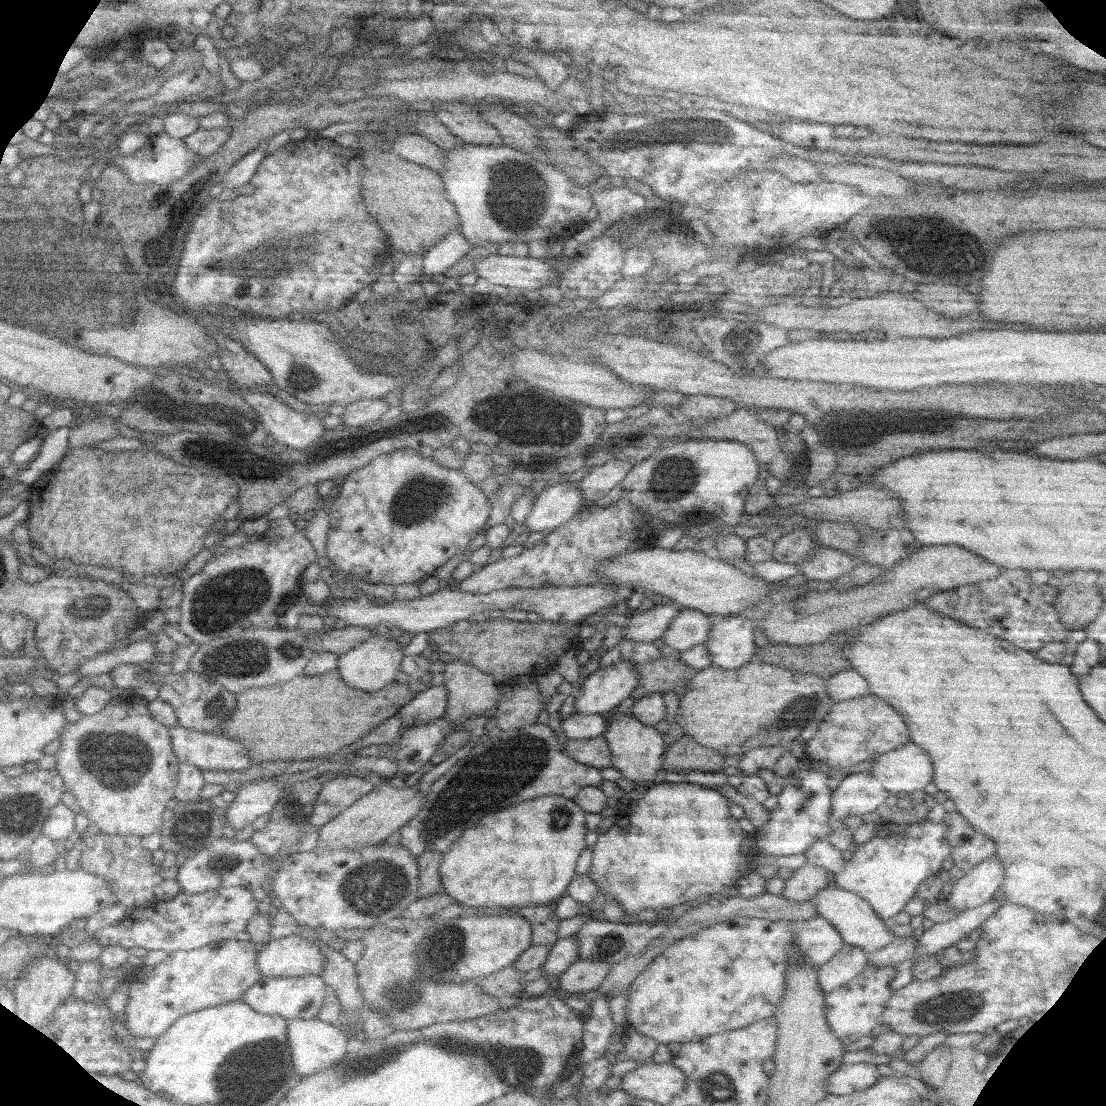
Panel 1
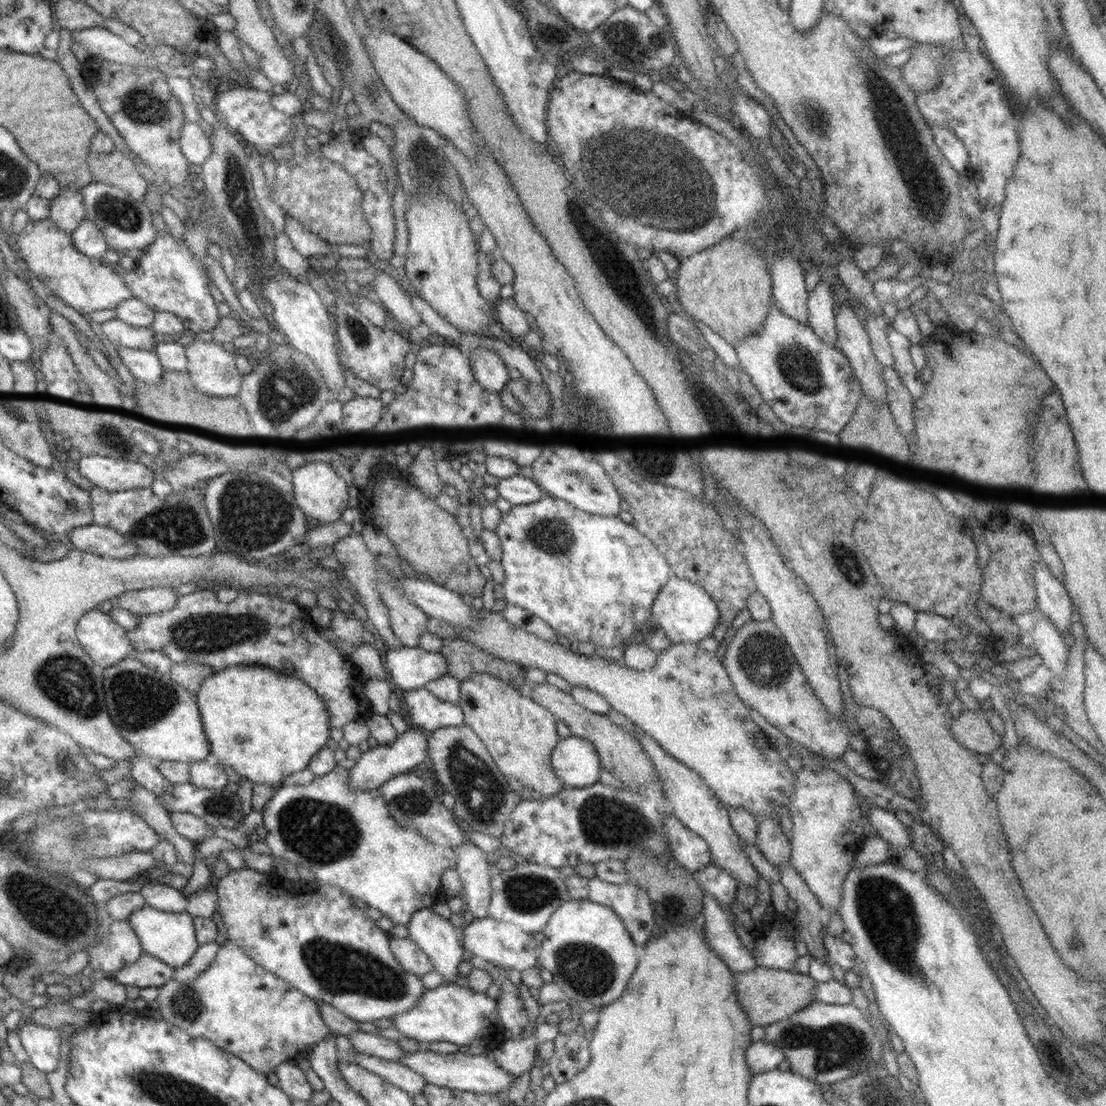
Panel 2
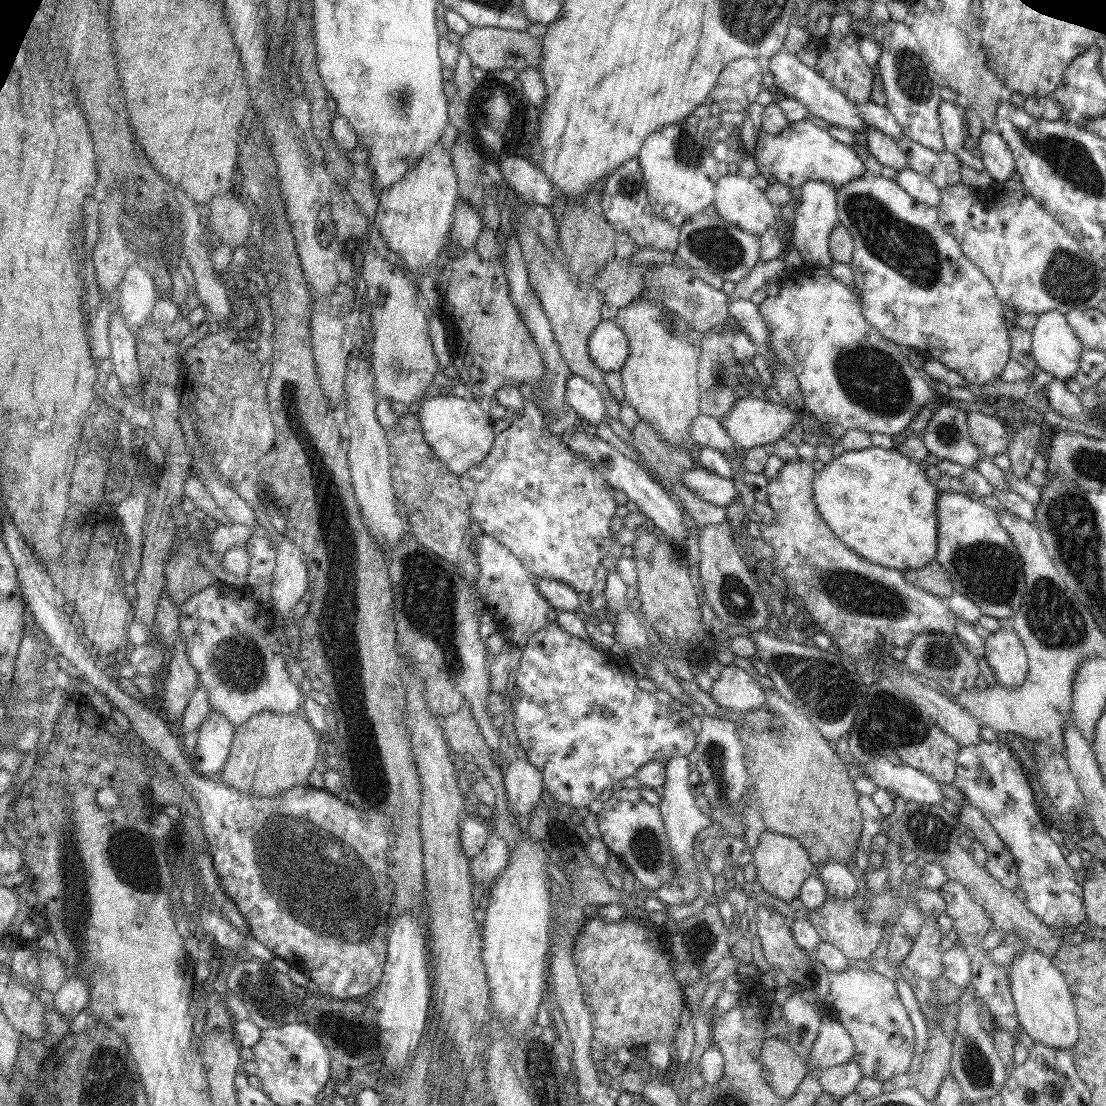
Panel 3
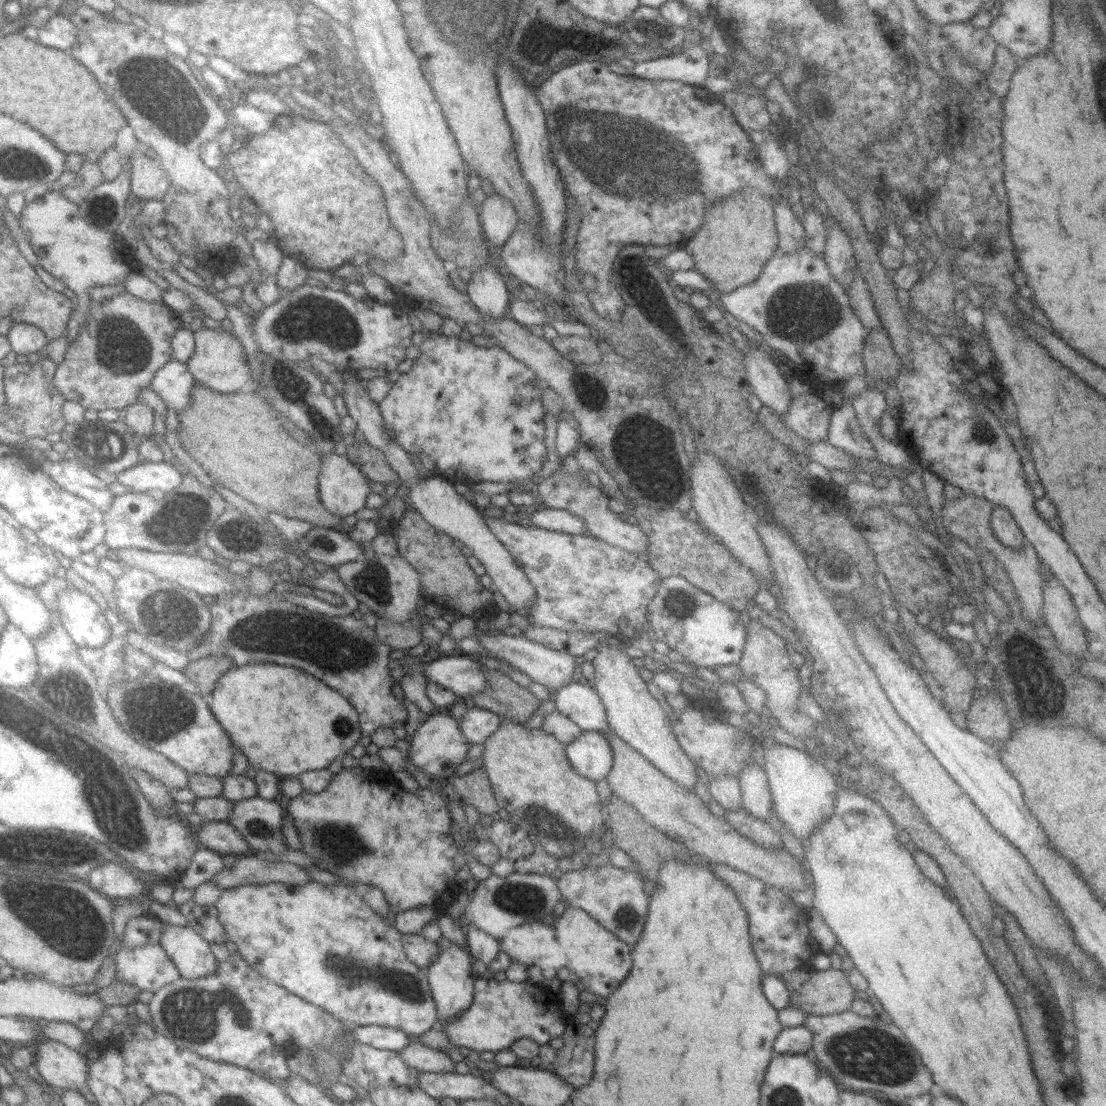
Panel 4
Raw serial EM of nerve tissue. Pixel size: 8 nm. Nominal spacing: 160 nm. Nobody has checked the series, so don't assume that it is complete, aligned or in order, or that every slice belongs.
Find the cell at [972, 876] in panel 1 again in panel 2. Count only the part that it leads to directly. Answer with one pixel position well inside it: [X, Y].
[460, 1072]

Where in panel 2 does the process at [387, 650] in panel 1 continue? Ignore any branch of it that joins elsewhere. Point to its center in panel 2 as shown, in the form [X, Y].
[319, 493]

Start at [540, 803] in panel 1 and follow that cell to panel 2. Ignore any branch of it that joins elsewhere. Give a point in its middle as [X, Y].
[264, 724]

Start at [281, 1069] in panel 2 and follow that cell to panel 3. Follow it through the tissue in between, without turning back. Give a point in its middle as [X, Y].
[998, 160]

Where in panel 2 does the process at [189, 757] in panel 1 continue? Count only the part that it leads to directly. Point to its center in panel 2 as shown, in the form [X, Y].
[143, 365]

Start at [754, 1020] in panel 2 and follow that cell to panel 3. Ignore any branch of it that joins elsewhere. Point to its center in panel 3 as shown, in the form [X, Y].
[491, 49]

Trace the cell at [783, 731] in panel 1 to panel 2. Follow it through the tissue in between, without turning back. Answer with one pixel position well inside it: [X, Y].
[519, 735]

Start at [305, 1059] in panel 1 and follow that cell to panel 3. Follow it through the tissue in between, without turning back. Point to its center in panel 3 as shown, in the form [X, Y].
[1095, 680]

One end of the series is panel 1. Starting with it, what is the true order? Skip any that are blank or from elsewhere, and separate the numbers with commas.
1, 4, 3, 2

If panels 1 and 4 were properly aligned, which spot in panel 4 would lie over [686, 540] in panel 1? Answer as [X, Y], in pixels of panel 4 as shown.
[646, 649]

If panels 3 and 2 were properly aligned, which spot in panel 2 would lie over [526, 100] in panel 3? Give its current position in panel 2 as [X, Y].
[757, 954]

